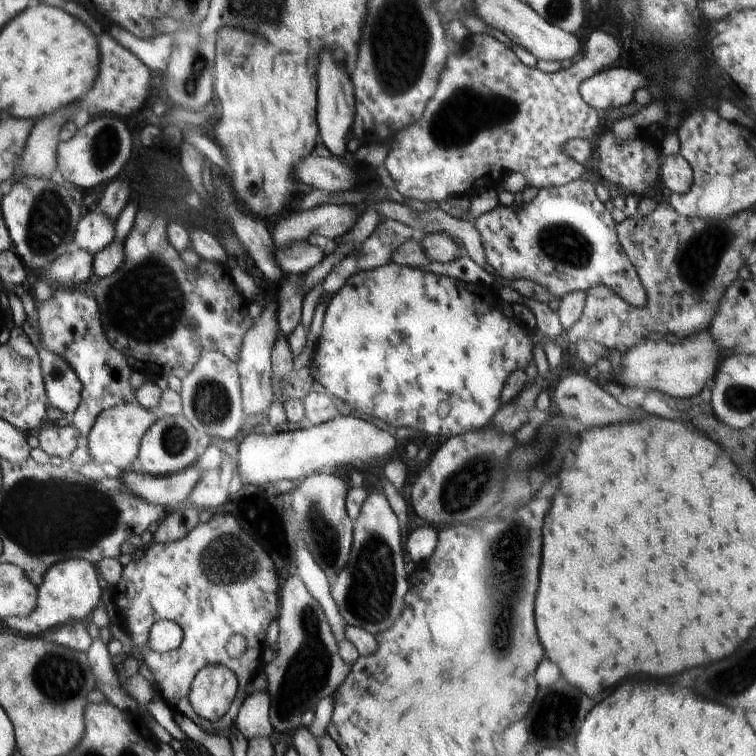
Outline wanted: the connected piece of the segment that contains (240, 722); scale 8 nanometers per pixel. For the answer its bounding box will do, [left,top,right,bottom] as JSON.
[236,691,274,738]

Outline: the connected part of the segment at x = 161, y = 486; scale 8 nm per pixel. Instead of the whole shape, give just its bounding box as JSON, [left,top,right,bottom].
[120,465,205,511]

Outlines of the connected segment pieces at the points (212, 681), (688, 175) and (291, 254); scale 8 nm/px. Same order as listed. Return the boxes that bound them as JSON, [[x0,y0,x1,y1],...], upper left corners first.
[[190,664,238,722],[659,154,694,195],[276,242,325,277]]

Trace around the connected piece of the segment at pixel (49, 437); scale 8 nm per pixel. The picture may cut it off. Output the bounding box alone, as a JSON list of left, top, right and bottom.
[39,423,84,459]

